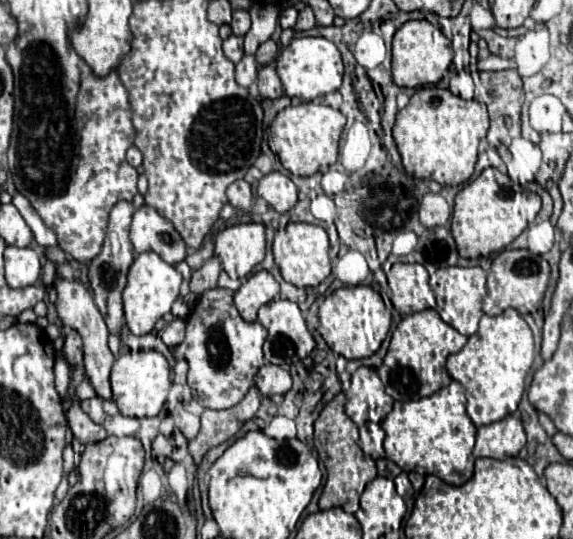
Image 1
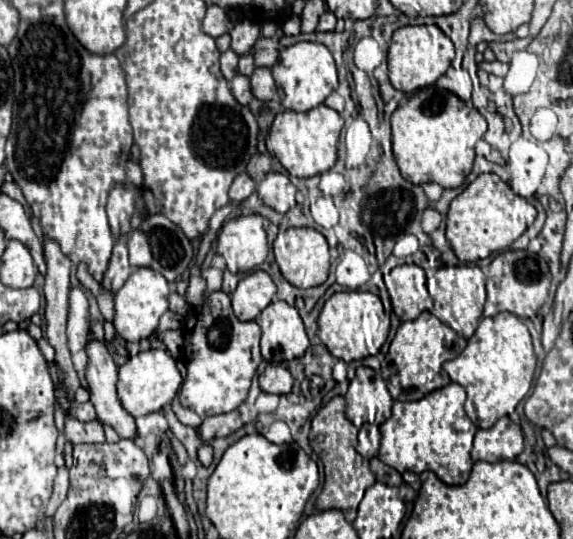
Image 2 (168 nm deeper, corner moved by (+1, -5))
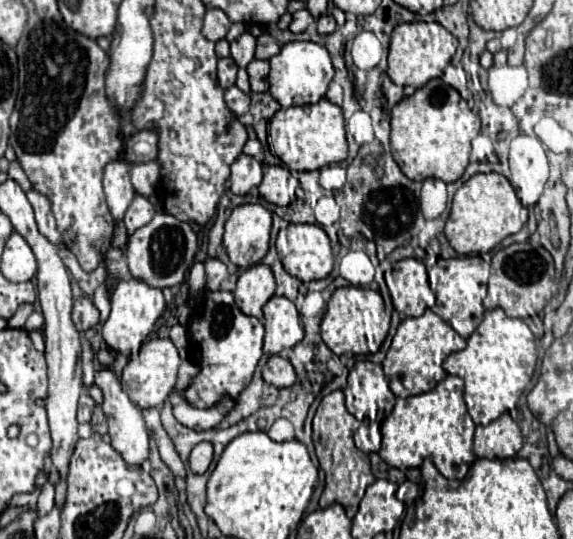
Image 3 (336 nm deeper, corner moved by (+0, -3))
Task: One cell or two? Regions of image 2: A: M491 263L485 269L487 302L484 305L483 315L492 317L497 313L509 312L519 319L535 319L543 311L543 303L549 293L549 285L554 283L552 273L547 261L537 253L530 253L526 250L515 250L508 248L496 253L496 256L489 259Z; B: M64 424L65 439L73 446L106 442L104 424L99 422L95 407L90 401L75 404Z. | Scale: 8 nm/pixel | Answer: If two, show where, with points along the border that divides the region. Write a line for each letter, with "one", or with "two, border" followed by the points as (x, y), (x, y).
A: one
B: two, border (72, 414), (82, 421), (97, 419)

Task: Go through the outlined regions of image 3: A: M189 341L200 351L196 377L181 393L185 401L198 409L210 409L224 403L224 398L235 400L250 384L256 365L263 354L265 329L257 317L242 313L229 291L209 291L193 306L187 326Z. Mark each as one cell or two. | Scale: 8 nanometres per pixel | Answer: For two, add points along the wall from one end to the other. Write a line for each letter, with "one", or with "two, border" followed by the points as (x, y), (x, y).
A: one

